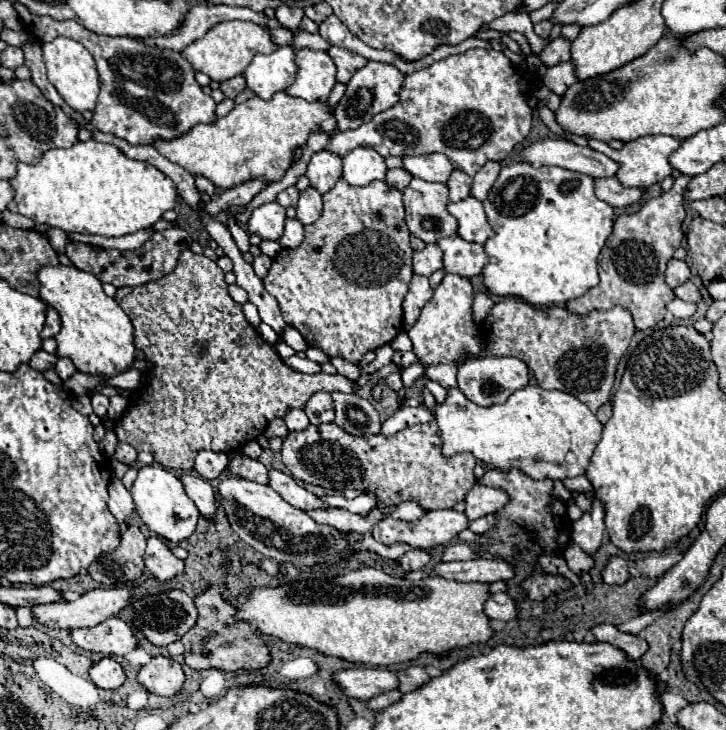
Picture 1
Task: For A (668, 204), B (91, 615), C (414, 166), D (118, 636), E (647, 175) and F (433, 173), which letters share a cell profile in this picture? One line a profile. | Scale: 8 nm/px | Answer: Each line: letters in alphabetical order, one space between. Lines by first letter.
A
B
C F
D
E

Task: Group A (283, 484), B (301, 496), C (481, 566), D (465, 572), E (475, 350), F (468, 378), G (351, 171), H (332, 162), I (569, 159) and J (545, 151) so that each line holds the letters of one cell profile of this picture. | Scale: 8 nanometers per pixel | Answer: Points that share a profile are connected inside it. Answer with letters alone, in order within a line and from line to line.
A B
C D
E
F
G
H
I J

